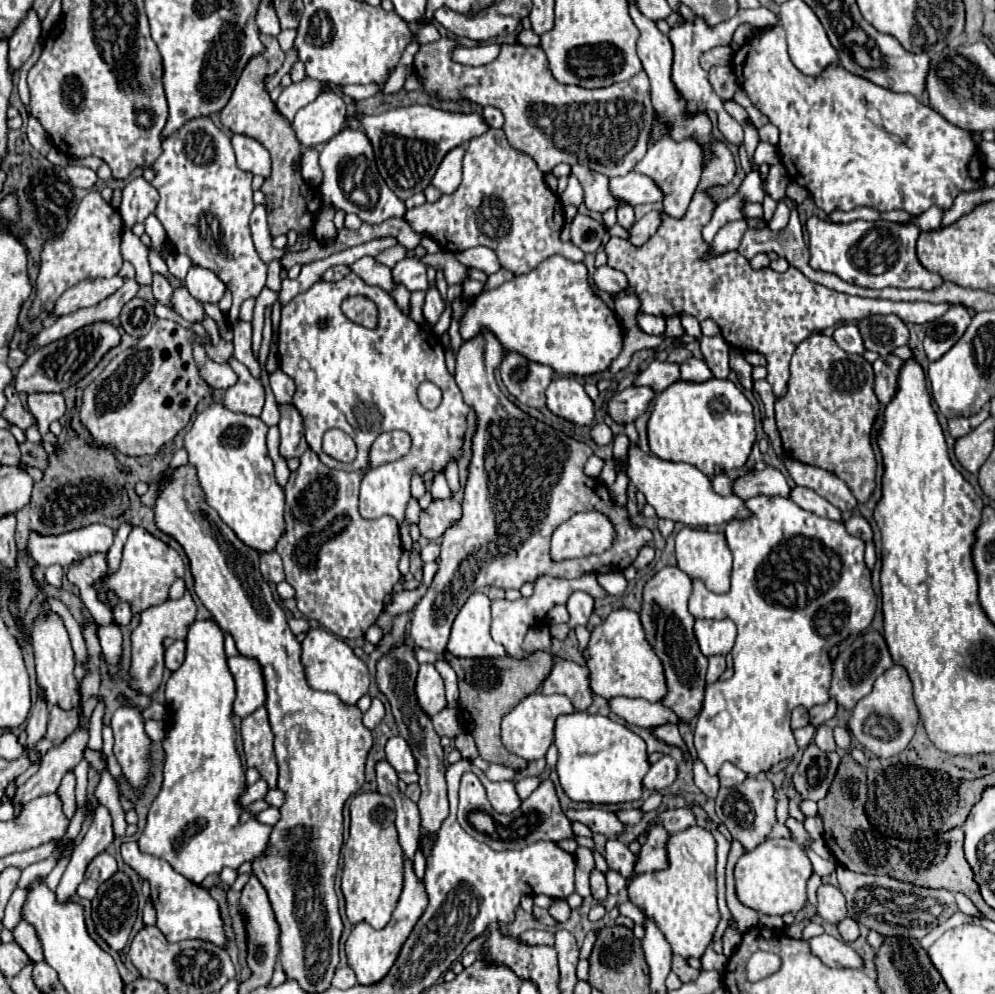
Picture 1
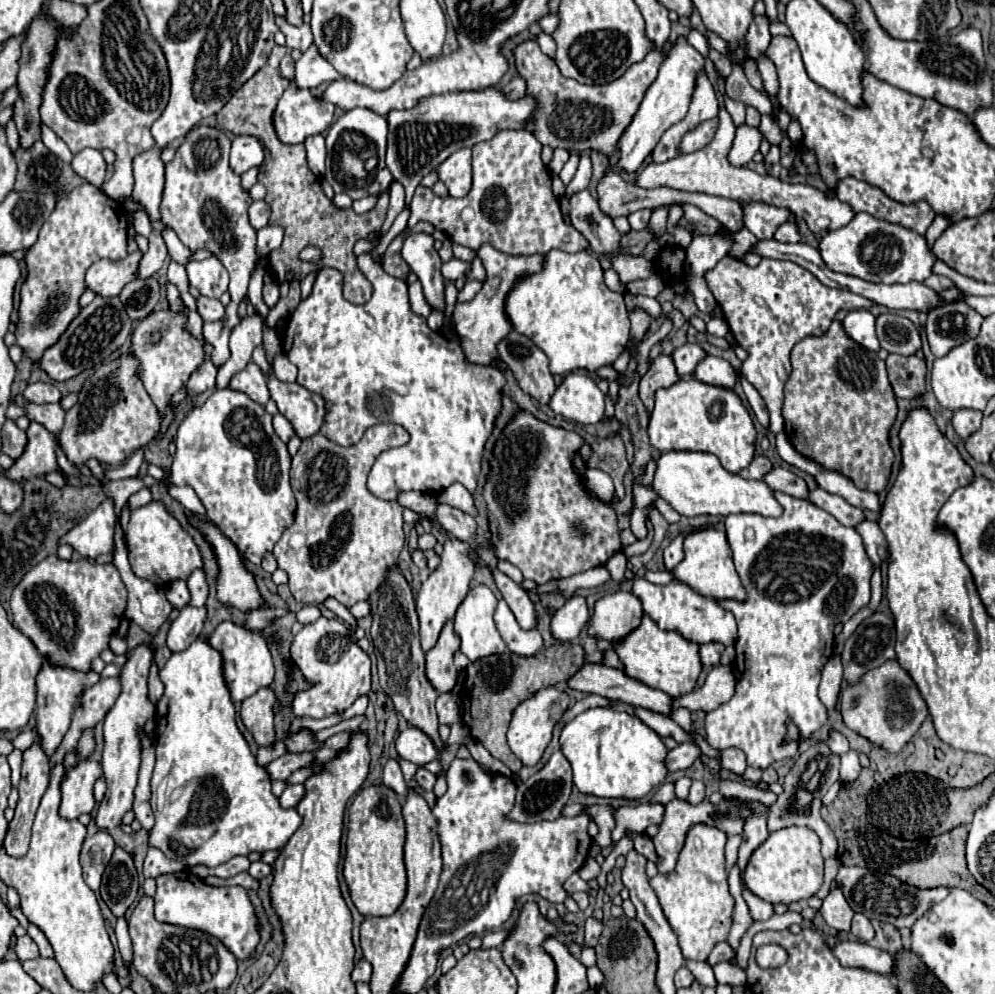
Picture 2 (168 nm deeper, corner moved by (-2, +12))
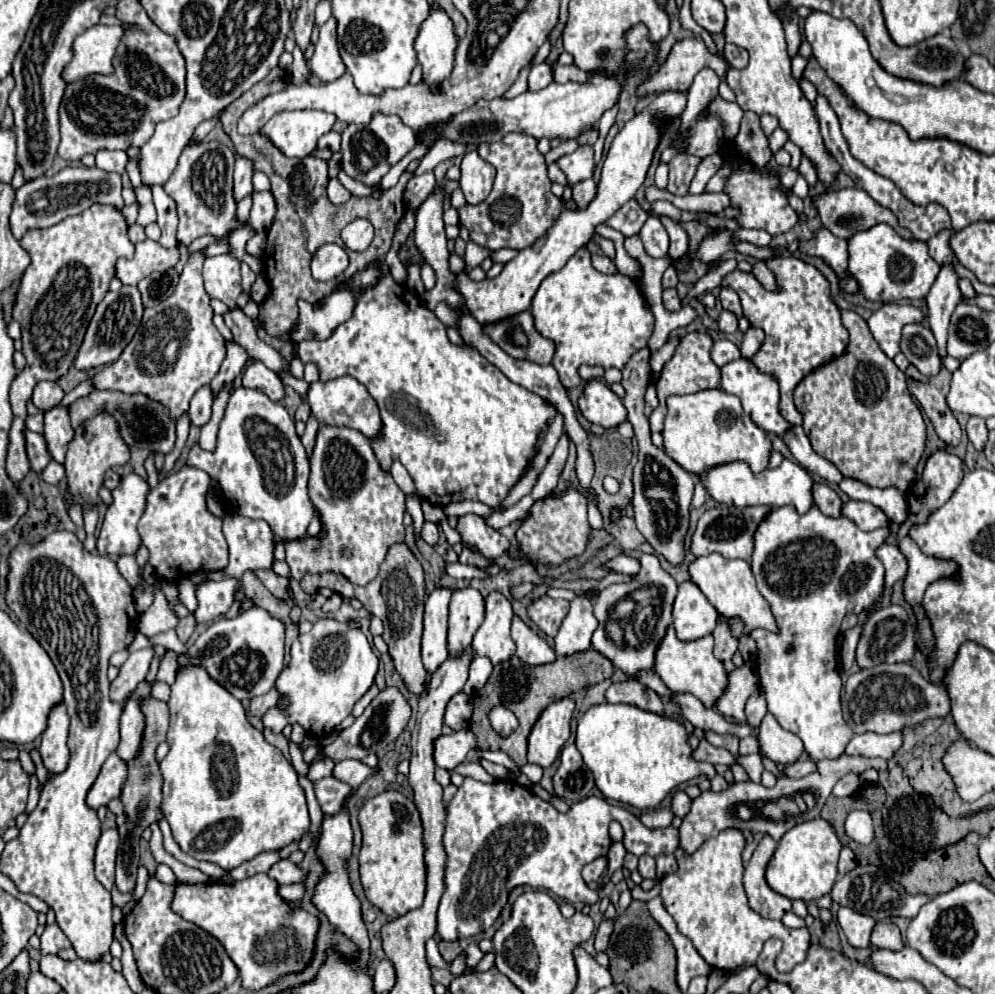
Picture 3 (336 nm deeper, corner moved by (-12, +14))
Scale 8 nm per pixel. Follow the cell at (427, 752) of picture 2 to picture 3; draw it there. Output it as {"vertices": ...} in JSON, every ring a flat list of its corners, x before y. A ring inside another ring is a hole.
{"vertices":[[459,729,451,735,441,735,433,743,435,765,451,771,455,765,465,761,469,749,477,747,477,737,471,729]]}

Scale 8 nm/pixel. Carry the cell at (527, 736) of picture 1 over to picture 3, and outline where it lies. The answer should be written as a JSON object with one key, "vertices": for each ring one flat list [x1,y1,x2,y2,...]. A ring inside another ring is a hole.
{"vertices":[[571,697,553,701,543,709,543,713,539,715,529,733,529,745,527,745,529,763,549,767,557,759,559,749,569,739,569,723,573,709,575,701]]}

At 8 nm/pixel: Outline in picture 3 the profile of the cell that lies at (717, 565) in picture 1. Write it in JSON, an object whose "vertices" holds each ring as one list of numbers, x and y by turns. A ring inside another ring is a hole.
{"vertices":[[709,553,705,557,697,557,689,565,691,581,697,583,701,593,707,597,707,601,725,617,741,617,745,625,745,633,749,633,755,627,763,627,769,631,777,631,775,617,771,613,769,603,755,587,755,577,751,573,751,567,745,559,727,559,719,553]]}

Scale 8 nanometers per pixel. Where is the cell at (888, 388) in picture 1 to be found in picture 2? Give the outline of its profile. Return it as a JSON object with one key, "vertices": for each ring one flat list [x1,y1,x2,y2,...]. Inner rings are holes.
{"vertices":[[891,353,887,357,887,373,897,397,915,399,925,393,927,367,925,367,925,361,919,359,917,355,903,357,903,355]]}

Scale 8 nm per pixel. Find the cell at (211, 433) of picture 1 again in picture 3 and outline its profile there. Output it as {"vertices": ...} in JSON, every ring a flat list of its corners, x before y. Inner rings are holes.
{"vertices":[[237,387,231,393,225,415,219,423,215,449,203,451,199,443,195,443,185,465,203,469,211,481,219,485,233,515,267,521,275,543,297,539,307,533,315,515,307,497,307,453,295,433,295,421,285,407,271,401,265,393]]}

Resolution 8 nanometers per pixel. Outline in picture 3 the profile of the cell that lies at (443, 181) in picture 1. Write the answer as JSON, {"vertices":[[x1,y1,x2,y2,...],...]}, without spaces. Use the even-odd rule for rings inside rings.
{"vertices":[[475,149,463,155,459,185,469,205,477,205,489,195,493,187,493,177,493,165,483,161]]}

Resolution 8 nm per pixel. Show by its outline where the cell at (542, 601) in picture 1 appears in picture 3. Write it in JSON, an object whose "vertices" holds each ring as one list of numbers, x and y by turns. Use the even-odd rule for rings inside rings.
{"vertices":[[513,615,511,621,511,637,517,643,517,657,531,665,543,665,551,663,555,659,555,651,549,647,549,643,537,635,527,623,523,623,517,615]]}

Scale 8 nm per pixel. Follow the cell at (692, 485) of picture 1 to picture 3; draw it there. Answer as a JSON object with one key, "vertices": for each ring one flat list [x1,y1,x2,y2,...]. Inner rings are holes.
{"vertices":[[783,459,783,463,775,469,765,469,761,473,753,473,743,461,733,461,733,463,723,463,715,465,705,471,705,475,699,477,699,483,705,487,707,497,715,499,721,505,727,507,755,507,755,505,769,505,769,507,781,507,781,505,793,505,797,513,807,513,807,509,813,503,811,497,811,485,813,479,809,473,789,461]]}

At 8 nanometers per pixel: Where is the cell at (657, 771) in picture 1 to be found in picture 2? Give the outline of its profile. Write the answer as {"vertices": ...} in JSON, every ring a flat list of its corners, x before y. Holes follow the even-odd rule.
{"vertices":[[687,741,681,743,677,749,671,749,667,753,665,763,671,771,677,771,677,769,689,769,697,759,701,759,701,749,695,743]]}

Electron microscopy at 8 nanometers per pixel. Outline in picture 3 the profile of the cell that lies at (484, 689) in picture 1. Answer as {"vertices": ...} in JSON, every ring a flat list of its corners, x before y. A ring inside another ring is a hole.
{"vertices":[[595,649,557,657,553,663,545,663,545,665,527,665,517,655,513,655,511,659,507,659,501,665,495,665,487,685,481,691,481,697,477,697,477,699,481,699,481,703,475,703,475,711,471,717,471,721,473,721,471,731,477,735,477,745,481,749,501,749,519,767,523,767,527,763,527,735,529,735,533,723,537,721,541,709,545,709,545,705,549,705,555,699,567,697,573,691,585,689,593,683,599,683,599,681,611,677,611,673,613,673,611,665,613,663,607,657,603,657,601,653,597,653],[497,705,511,709,519,721,519,727,507,737,499,735,491,727,491,721,489,721,489,711]]}

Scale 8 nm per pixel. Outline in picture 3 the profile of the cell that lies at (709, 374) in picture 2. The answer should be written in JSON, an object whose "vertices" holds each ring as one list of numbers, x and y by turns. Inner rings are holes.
{"vertices":[[741,357,741,359,729,361,727,365,723,365,721,367,721,385,719,387,723,391,731,393,731,395,737,395,741,399,741,405,743,405,745,413,749,413,753,417,753,421,757,425,761,425,761,429,777,433,777,435,781,435,785,429,789,429,789,423,781,417,779,409,777,409,777,405,779,405,777,381,773,381,773,377,769,377,769,375,759,373,749,359]]}

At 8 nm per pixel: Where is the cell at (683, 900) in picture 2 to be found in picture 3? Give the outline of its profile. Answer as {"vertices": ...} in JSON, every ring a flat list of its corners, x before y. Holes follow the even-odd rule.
{"vertices":[[725,829,717,837,707,839,691,857,679,855,677,873,665,875,661,881,663,905,675,919,677,929,691,939,699,955,711,967,719,967,731,973,741,965,755,965,765,941,779,937,783,941,783,951,777,955,775,965,779,971,789,971,793,965,805,959,809,949,809,931,805,927,789,929,781,921,765,919,749,907,741,883,743,847,743,833,739,829]]}

